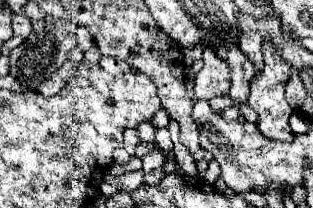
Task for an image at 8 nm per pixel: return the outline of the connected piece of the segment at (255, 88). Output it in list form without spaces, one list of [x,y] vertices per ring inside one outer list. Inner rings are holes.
[[[264,43],[262,53],[264,53],[264,71],[256,73],[254,79],[250,81],[248,105],[258,113],[258,129],[262,135],[270,139],[280,139],[280,141],[292,141],[294,133],[290,131],[290,125],[288,125],[288,117],[292,115],[292,109],[284,99],[284,85],[290,75],[290,65],[278,55],[272,43]]]

